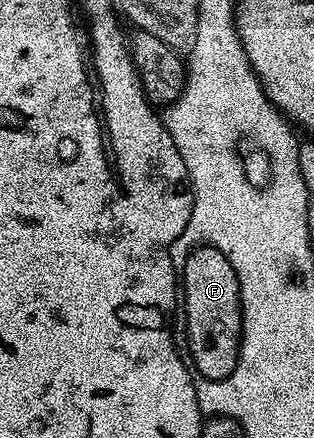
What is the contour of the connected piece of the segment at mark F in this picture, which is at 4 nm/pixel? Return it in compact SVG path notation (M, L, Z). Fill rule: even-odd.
M214 246L194 247L181 268L181 294L194 371L201 378L226 379L238 363L242 330L241 289L227 256Z

